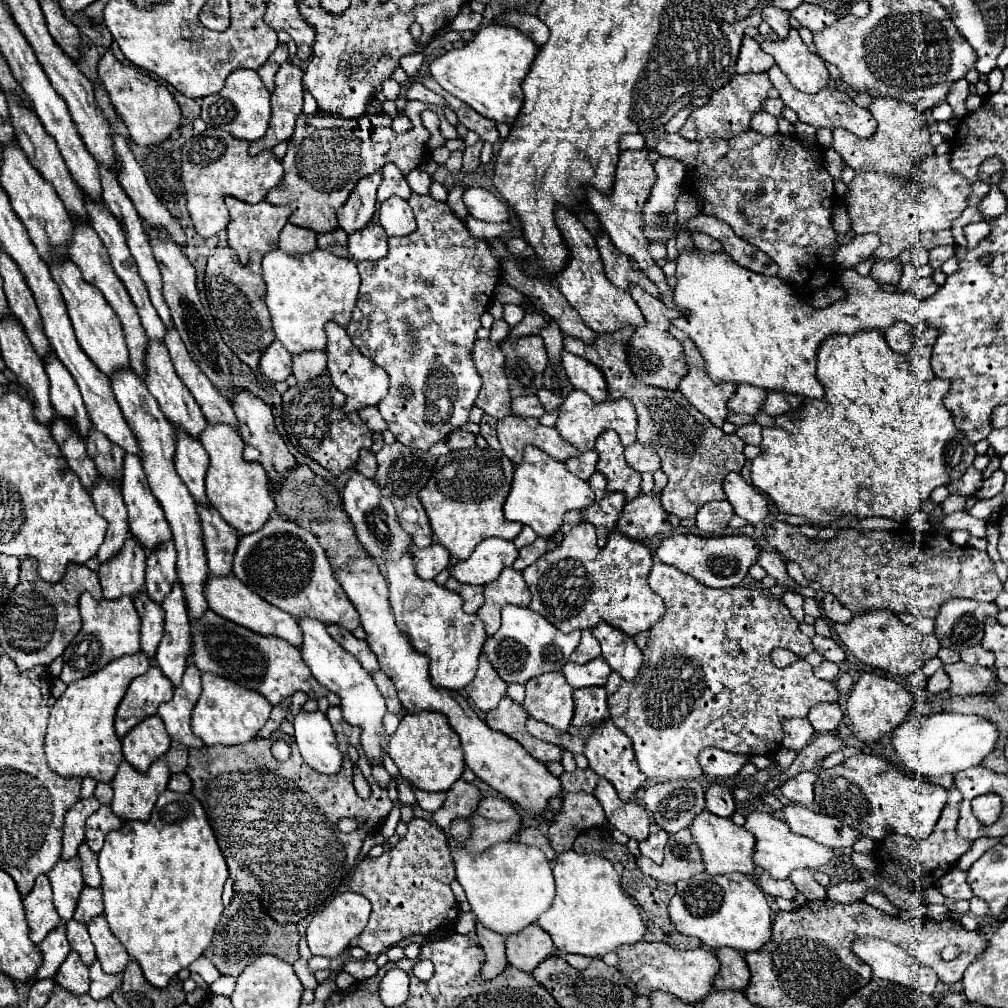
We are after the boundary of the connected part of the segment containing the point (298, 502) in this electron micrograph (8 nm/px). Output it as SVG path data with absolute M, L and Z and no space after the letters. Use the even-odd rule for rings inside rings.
M297 464L295 468L289 468L285 474L285 484L281 488L271 490L275 500L277 514L285 516L291 522L297 522L301 528L315 534L323 550L327 552L327 558L331 562L333 574L337 582L343 586L345 594L357 608L361 616L361 626L367 632L367 644L371 652L377 656L381 670L393 680L399 700L403 708L413 714L421 710L441 712L447 716L451 728L459 734L465 764L493 790L503 794L507 800L517 804L521 810L539 816L545 810L551 810L549 800L563 796L561 780L553 776L545 764L529 756L513 738L507 738L503 732L491 730L469 706L467 698L459 692L451 692L445 688L433 688L429 678L429 660L415 652L409 640L397 630L395 618L387 600L387 582L377 566L377 562L365 552L365 546L357 540L353 522L343 510L341 496L333 484L329 484L325 478L317 476L309 466Z

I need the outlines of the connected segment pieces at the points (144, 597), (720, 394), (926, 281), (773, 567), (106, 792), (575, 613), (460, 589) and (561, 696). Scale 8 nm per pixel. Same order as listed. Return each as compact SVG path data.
M141 592L141 596L135 596L135 608L141 616L141 650L153 658L157 644L161 642L161 636L163 636L163 608L155 600L149 600L147 592Z
M671 326L669 332L685 348L687 374L681 378L677 390L681 394L685 394L685 398L699 412L703 412L715 426L721 426L727 420L727 400L737 390L737 384L717 384L717 382L709 380L709 376L705 374L705 368L703 368L703 358L699 354L699 350L695 348L695 344L689 340L689 336L675 326Z
M917 278L913 284L911 284L911 292L919 298L929 298L933 296L933 292L937 292L937 284L933 282L933 278Z
M761 550L759 552L759 558L757 558L757 564L763 566L767 570L769 576L773 576L777 580L777 586L783 586L783 588L791 588L795 592L799 592L801 596L815 596L815 590L811 586L801 586L797 584L785 570L785 562L781 560L781 556L777 552L769 552L769 550Z
M97 782L95 796L97 796L97 800L99 800L101 804L111 804L111 798L113 798L111 784L109 784L109 782Z
M579 524L571 532L565 534L563 542L551 550L545 552L535 564L527 566L523 570L523 578L531 590L531 604L529 608L545 616L553 626L557 626L561 632L571 632L571 630L589 630L599 624L599 620L615 626L617 630L625 632L627 636L635 636L637 632L649 630L657 618L663 616L665 604L661 596L653 594L653 590L647 584L647 576L653 568L653 556L649 548L639 542L639 540L629 540L623 536L623 532L613 530L609 534L609 540L603 548L597 546L597 536L593 524Z
M449 578L445 588L457 592L463 598L463 610L467 614L475 614L483 606L483 586L471 586L471 584L461 584L455 578Z
M561 672L541 674L541 676L535 676L533 680L529 680L525 684L525 688L527 688L527 694L523 700L523 708L529 712L529 716L533 716L535 720L541 720L561 732L567 732L571 718L573 718L573 688L567 684L565 676Z

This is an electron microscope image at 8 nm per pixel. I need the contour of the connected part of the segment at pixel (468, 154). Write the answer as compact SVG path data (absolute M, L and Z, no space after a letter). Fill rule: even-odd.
M475 142L473 146L467 146L465 152L463 152L463 168L469 170L469 172L475 172L481 162L479 162L479 154L481 154L481 148L483 148L483 142Z

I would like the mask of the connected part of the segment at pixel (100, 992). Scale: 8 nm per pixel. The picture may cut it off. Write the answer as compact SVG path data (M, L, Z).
M97 960L91 964L91 988L89 994L95 1000L103 1000L109 998L113 990L117 990L121 986L121 974L105 974L101 970L101 964L97 964Z

